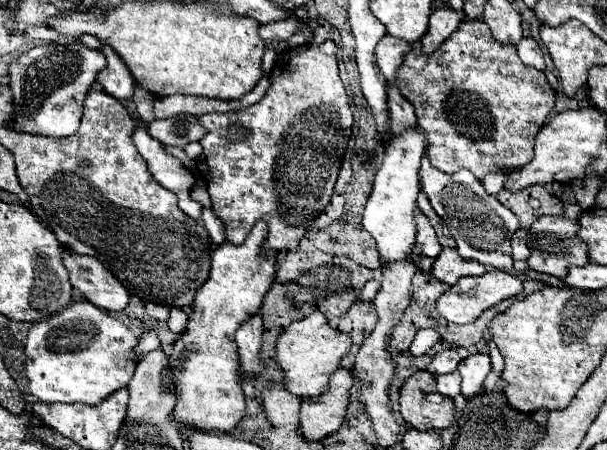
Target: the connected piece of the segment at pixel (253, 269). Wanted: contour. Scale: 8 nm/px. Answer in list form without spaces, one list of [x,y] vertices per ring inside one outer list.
[[[258,221],[242,245],[224,241],[222,245],[216,247],[212,255],[210,277],[196,293],[194,313],[188,321],[188,327],[180,335],[180,339],[172,345],[172,351],[168,357],[168,377],[172,377],[172,385],[178,387],[178,401],[172,411],[172,419],[178,423],[184,423],[186,427],[226,433],[234,429],[240,417],[244,415],[246,403],[244,403],[244,393],[238,381],[238,349],[234,343],[234,333],[252,313],[258,313],[266,291],[272,287],[276,279],[278,253],[270,249],[268,251],[262,249],[266,237],[268,237],[268,225],[264,221]]]

